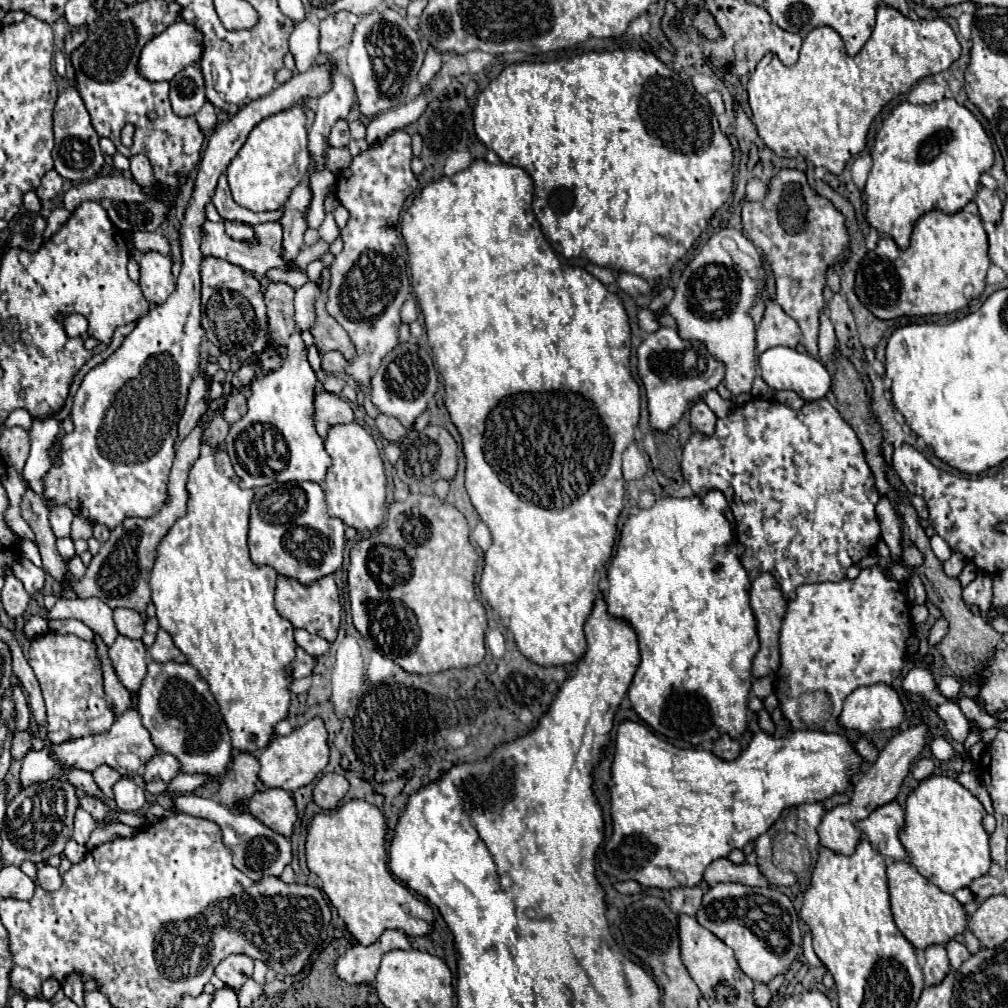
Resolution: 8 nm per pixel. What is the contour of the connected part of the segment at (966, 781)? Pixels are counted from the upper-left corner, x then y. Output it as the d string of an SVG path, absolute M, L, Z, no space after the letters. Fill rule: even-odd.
M960 774L958 776L958 780L960 780L960 784L966 788L966 790L970 790L982 804L984 804L984 808L986 808L986 812L992 812L992 802L990 802L990 796L988 796L988 792L986 792L986 788L982 786L982 782L976 778L976 774Z

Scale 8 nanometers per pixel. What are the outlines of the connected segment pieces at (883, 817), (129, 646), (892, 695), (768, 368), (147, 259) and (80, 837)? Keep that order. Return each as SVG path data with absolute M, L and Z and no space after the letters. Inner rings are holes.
M896 800L876 808L868 818L854 822L856 828L862 830L864 836L872 842L872 846L886 858L908 860L904 846L898 838L898 832L904 824L904 810Z
M118 636L108 648L108 656L122 686L130 692L138 692L146 678L146 646L142 640Z
M872 684L860 686L848 696L840 716L840 726L868 734L898 728L904 716L904 696L890 684Z
M774 346L774 348L768 348L766 352L762 352L758 356L758 368L760 368L760 376L764 378L764 382L770 388L774 388L774 390L794 390L808 402L824 398L826 392L832 386L832 376L814 356L800 354L800 352L796 352L792 348L786 348L786 346Z
M158 252L142 254L140 258L140 288L144 298L152 304L164 304L166 298L176 288L176 278L172 276L172 260L170 256L162 256Z
M78 808L76 810L76 816L74 816L74 840L78 842L78 844L86 844L88 842L88 838L90 838L90 832L94 830L98 826L98 822L88 814L88 812L84 812L82 808Z

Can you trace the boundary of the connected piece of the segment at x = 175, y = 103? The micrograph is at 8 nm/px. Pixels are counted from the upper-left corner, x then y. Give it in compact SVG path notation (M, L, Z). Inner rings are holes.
M190 64L170 80L170 102L178 116L194 116L204 106L204 74L198 64Z

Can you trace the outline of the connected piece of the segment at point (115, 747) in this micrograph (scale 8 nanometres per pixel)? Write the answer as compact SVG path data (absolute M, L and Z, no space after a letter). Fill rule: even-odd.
M130 708L124 716L116 718L112 728L104 734L86 736L86 738L80 738L80 740L70 740L70 742L62 742L62 744L52 744L50 748L42 748L42 750L30 750L22 760L20 788L26 788L26 786L36 784L36 782L46 782L46 780L52 780L52 778L62 778L74 768L94 772L102 764L108 764L110 768L114 768L122 776L126 776L128 772L122 770L116 764L116 754L120 754L120 752L136 754L142 764L158 752L156 748L152 748L152 740L148 736L148 730L144 728L144 724L140 724L140 714L134 708Z

